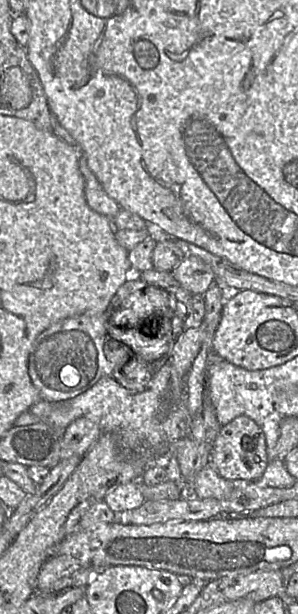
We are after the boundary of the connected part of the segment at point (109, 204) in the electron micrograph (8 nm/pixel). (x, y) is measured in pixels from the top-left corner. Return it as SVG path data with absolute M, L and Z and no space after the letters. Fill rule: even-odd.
M84 157L80 158L79 169L85 179L84 193L87 204L92 210L112 221L117 216L120 206L104 191L96 176L88 168Z

